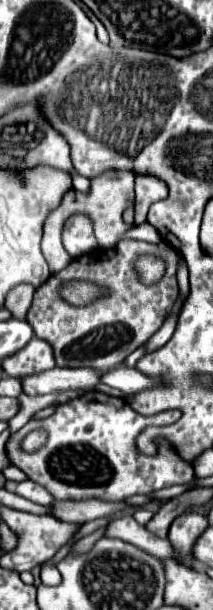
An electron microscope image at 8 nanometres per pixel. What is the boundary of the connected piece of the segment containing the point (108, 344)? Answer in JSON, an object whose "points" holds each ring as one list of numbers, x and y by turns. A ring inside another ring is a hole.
{"points":[[120,240,118,246,110,250,110,254,104,248,82,254,80,258,74,258,64,270,52,274,42,286,36,288,34,302,28,310,28,322,34,328,36,338,46,340,52,346,56,366,66,368,86,366,108,372,118,364,122,364,122,360,128,354,140,348,154,332,158,332,162,322,168,318,178,298,176,270,180,260,182,256,178,254,178,250,174,250,166,242,148,244,138,240],[146,252,166,258,168,266,162,282,152,286,144,286,134,272,134,260],[70,280,88,280,92,284,106,288,108,294,102,296,100,300,88,302,86,306,74,306,60,296,62,284],[108,324,124,324,124,326,108,326]]}

